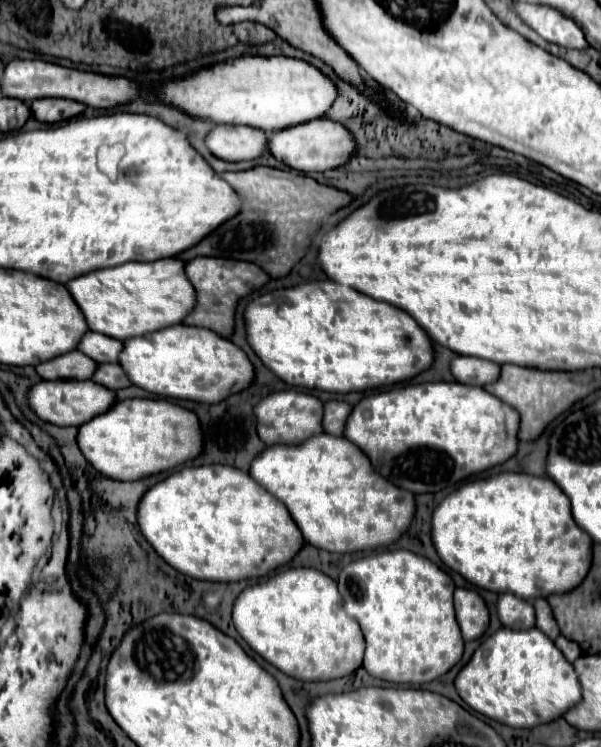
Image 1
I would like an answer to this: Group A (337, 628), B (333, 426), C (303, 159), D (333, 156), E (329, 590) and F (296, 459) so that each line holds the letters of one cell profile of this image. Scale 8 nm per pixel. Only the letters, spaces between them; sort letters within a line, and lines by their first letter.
A E
B
C D
F

